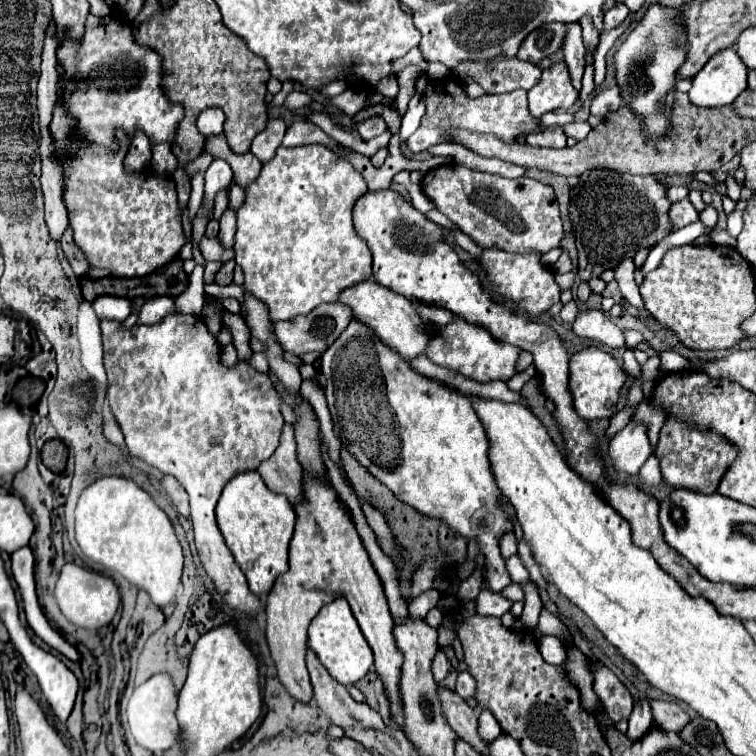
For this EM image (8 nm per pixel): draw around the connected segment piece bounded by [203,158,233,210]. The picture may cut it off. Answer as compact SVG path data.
M213 160L211 166L205 170L205 196L203 196L203 204L207 206L207 210L211 210L215 206L215 196L219 190L223 190L225 186L231 184L233 172L231 166L225 160Z

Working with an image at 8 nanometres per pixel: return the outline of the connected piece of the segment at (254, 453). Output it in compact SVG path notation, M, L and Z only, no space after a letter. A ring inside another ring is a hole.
M175 312L159 324L135 326L131 330L119 330L119 322L103 320L101 332L105 350L103 362L109 376L107 402L121 426L121 432L125 434L129 454L159 468L163 474L175 476L185 488L191 502L195 546L207 576L213 580L215 590L229 608L247 614L249 618L257 618L265 606L249 590L241 568L235 564L233 554L223 542L213 512L225 484L239 472L257 470L257 466L279 446L279 434L285 420L279 412L279 396L271 378L243 362L237 362L233 368L223 366L219 362L217 340L197 316Z

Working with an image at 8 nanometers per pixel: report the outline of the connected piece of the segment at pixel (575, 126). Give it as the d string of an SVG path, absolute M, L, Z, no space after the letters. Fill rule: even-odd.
M573 122L573 124L565 124L563 126L565 136L575 138L575 140L583 140L589 134L589 130L591 130L591 126L587 122Z

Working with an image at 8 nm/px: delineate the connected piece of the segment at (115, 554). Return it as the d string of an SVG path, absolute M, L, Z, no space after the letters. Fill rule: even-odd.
M101 478L83 490L75 518L77 542L89 560L137 584L161 608L175 600L183 572L181 544L167 514L145 490L125 478Z

